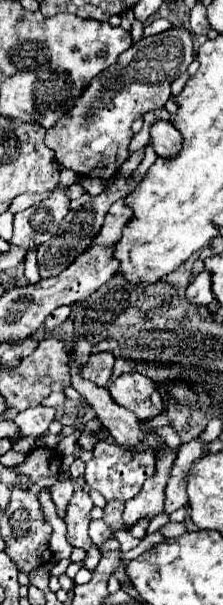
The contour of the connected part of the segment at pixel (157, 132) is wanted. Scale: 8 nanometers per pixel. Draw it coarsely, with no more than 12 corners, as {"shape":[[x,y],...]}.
{"shape":[[155,121],[149,135],[157,155],[173,157],[183,139],[171,121]]}

